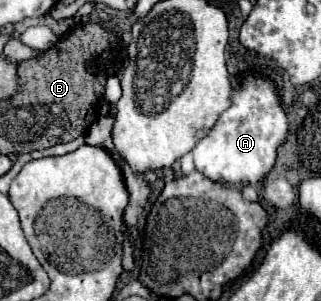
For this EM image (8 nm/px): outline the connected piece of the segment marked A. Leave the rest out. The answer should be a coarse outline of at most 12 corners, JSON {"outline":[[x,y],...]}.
{"outline":[[248,76],[194,146],[214,182],[256,186],[288,120],[274,84]]}

